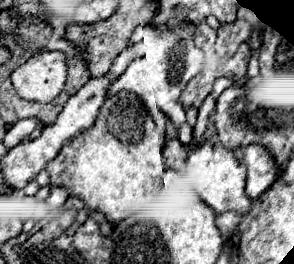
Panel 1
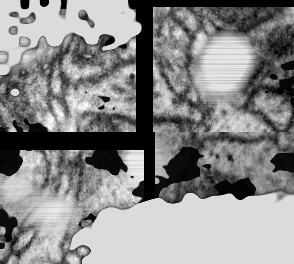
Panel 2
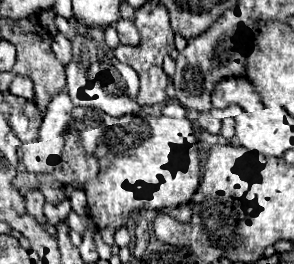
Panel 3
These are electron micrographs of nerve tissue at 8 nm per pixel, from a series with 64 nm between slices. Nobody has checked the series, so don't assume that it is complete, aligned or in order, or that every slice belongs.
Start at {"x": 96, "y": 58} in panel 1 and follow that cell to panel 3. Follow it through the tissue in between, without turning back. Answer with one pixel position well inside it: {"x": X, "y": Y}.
{"x": 36, "y": 59}

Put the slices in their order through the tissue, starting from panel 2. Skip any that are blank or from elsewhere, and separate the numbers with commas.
2, 1, 3

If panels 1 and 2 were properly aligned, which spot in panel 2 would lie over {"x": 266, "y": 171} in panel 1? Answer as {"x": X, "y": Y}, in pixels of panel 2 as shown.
{"x": 280, "y": 102}

